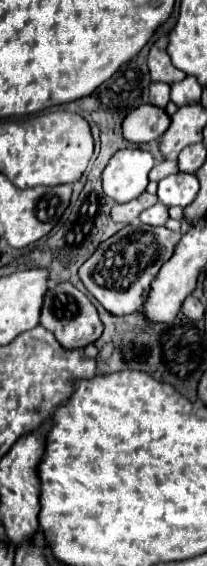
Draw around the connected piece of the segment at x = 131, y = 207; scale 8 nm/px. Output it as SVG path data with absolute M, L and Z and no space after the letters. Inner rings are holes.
M144 191L140 197L128 201L128 203L122 203L122 205L114 205L112 207L112 219L118 221L118 223L134 223L138 219L138 215L152 207L154 203L158 203L158 197L156 195L150 195L148 191Z

